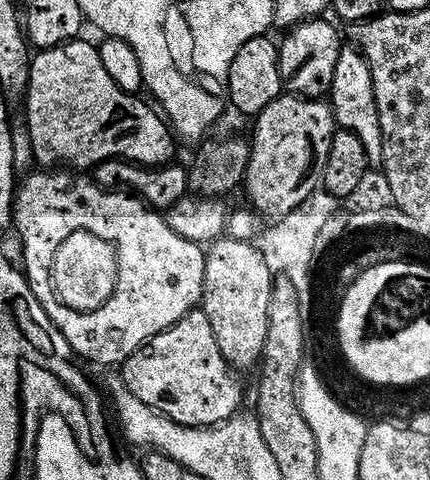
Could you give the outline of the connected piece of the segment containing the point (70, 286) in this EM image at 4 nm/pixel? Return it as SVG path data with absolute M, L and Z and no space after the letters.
M73 232L56 244L54 261L51 264L51 282L55 297L63 305L79 313L99 310L118 288L119 264L115 246L91 232Z

